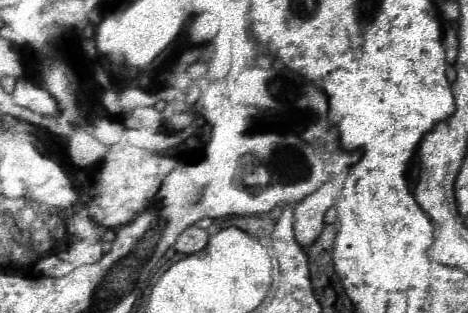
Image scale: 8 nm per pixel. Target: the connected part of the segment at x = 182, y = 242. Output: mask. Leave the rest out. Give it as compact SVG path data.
M189 226L189 228L185 228L179 234L179 238L177 238L177 242L175 242L173 248L177 252L181 252L181 254L193 254L193 252L203 250L205 244L207 244L207 240L209 240L207 230L201 230L197 226Z

